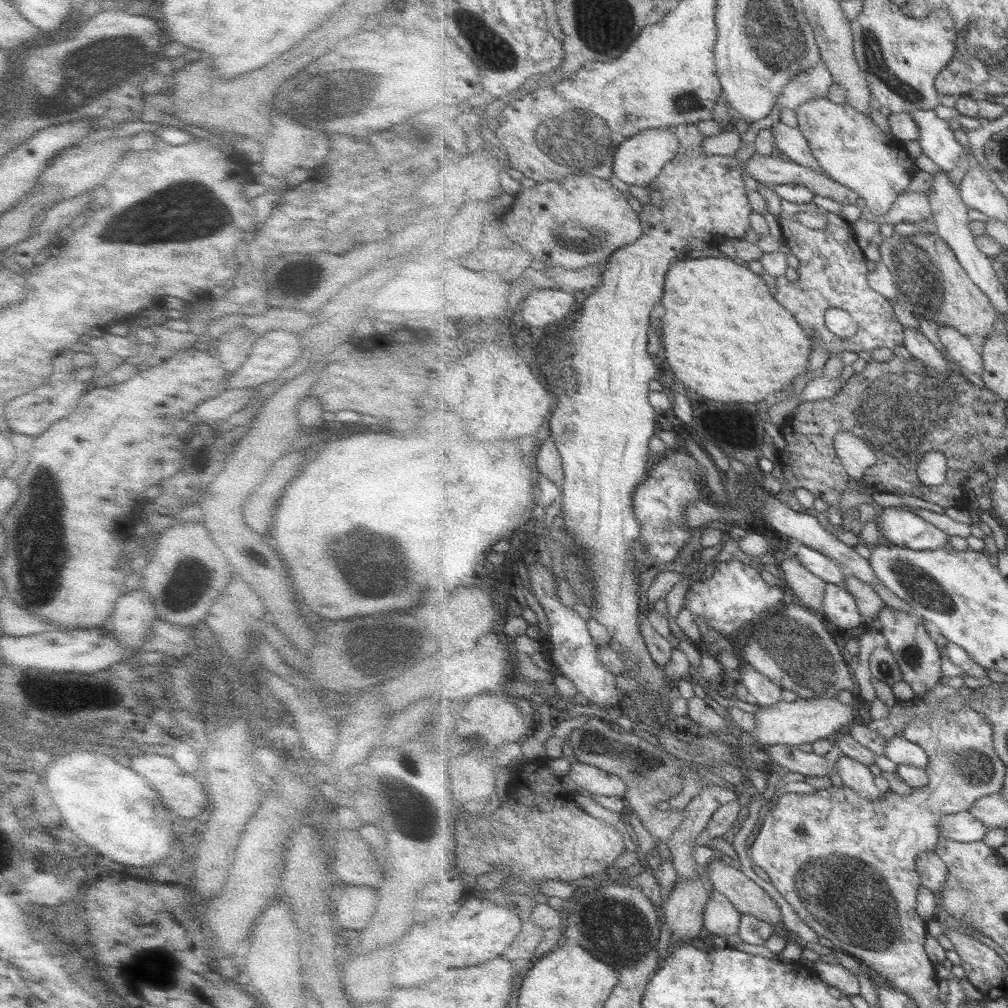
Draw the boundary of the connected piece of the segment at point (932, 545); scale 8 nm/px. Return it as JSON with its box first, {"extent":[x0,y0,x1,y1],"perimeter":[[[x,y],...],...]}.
{"extent":[879,507,949,551],"perimeter":[[[902,507],[881,509],[879,527],[892,545],[923,551],[948,546],[949,534]]]}

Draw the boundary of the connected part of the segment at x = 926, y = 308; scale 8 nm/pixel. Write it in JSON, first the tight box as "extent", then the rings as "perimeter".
{"extent":[879,231,998,340],"perimeter":[[[917,231],[913,237],[905,237],[894,233],[890,238],[883,239],[879,246],[881,262],[896,276],[899,292],[904,296],[904,306],[917,317],[924,317],[930,323],[938,326],[956,328],[965,336],[977,336],[984,340],[994,331],[998,316],[994,304],[986,292],[963,269],[954,250],[942,237],[936,233],[922,233]]]}

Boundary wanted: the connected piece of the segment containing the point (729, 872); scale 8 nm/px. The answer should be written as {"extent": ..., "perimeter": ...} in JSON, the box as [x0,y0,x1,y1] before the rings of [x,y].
{"extent":[707,859,792,935],"perimeter":[[[717,859],[707,863],[707,870],[714,888],[723,893],[739,912],[772,924],[784,935],[792,935],[784,928],[783,914],[777,902],[759,884],[745,876],[738,866]]]}

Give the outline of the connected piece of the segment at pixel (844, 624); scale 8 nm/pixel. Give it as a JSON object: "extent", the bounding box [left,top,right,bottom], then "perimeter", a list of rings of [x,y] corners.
{"extent":[823,584,866,628],"perimeter":[[[827,584],[823,611],[827,620],[839,628],[855,628],[866,624],[856,598],[838,584]]]}

